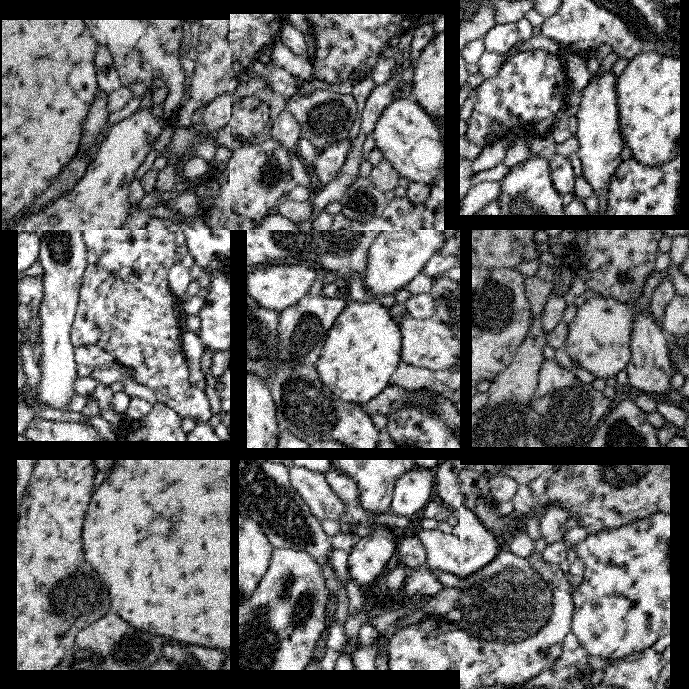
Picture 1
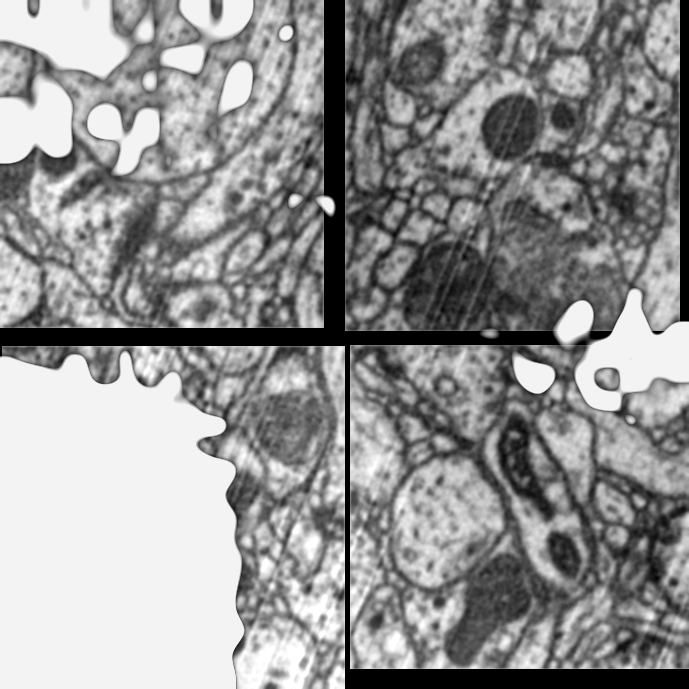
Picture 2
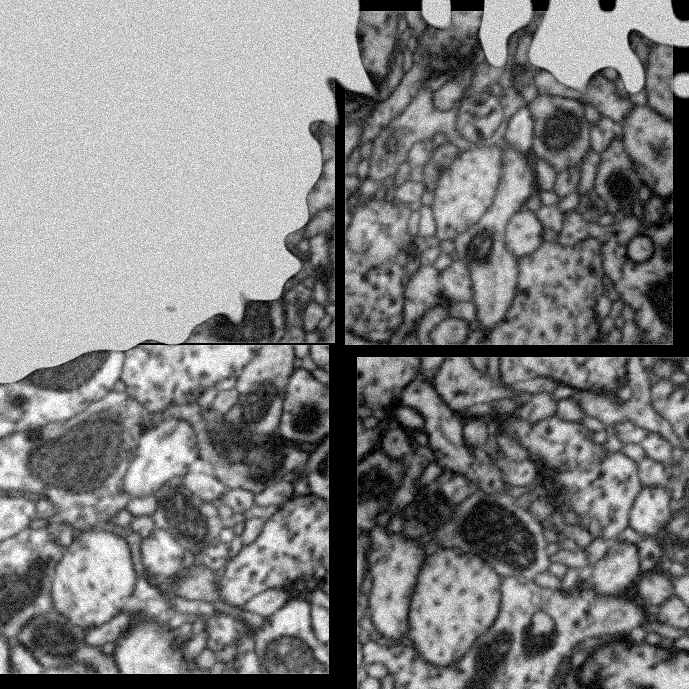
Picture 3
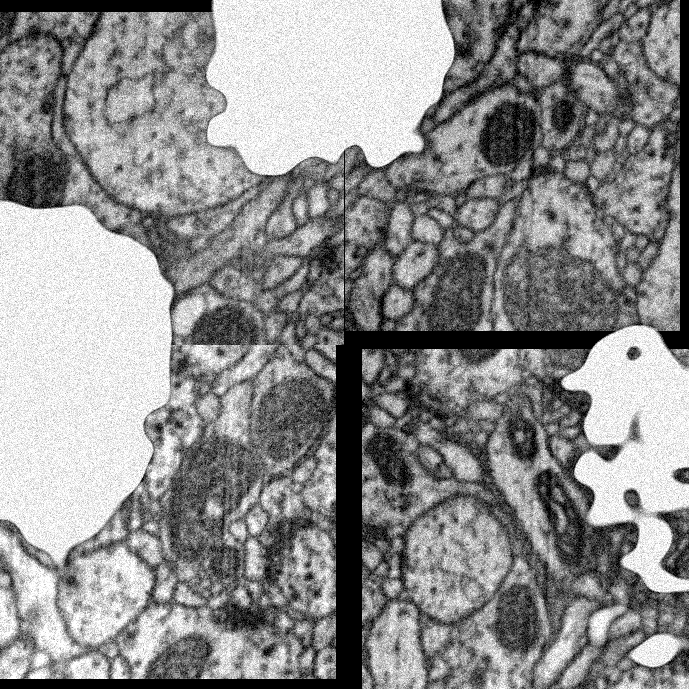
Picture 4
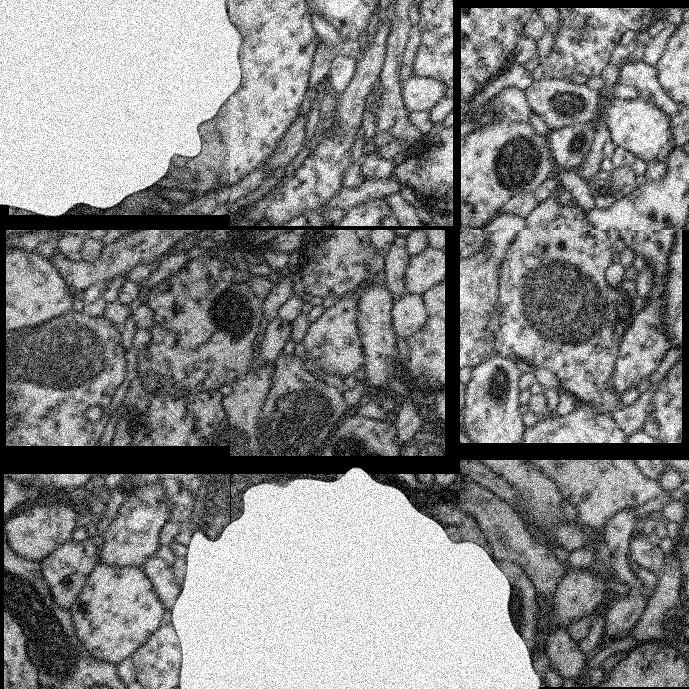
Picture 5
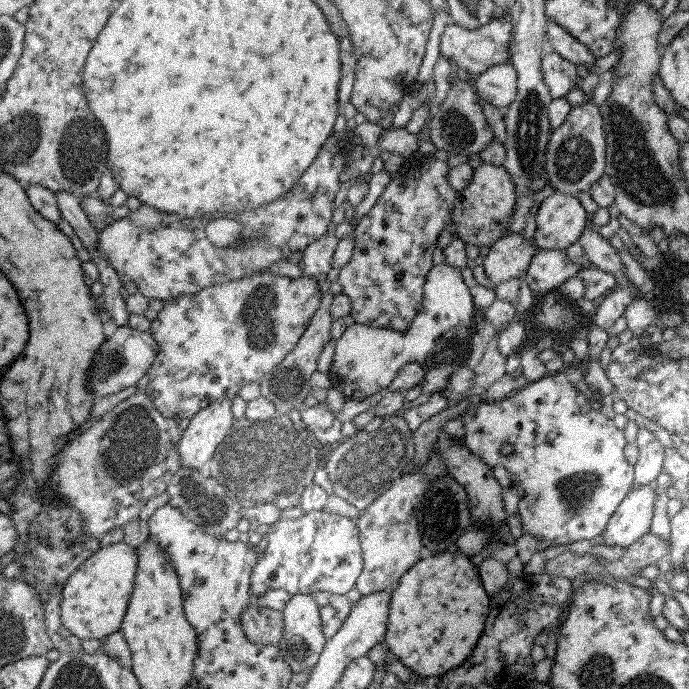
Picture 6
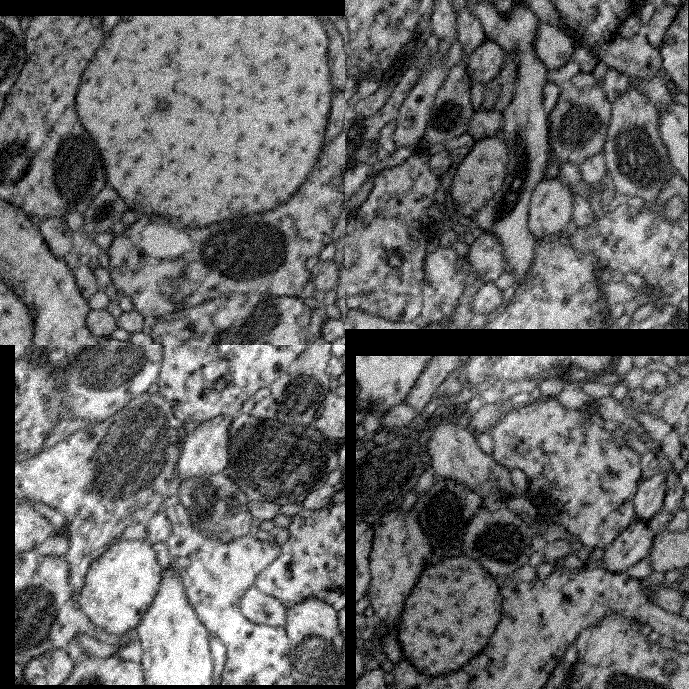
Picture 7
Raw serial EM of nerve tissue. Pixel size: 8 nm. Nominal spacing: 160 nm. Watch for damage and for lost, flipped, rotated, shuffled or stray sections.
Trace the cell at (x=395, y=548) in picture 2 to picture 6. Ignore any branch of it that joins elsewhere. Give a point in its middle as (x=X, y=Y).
(x=438, y=610)

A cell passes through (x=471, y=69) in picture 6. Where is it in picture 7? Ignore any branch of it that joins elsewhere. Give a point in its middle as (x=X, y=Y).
(x=443, y=16)

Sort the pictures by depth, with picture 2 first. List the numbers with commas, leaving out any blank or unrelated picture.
2, 4, 5, 1, 3, 7, 6

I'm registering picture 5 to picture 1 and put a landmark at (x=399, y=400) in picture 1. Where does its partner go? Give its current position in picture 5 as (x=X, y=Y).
(x=157, y=655)

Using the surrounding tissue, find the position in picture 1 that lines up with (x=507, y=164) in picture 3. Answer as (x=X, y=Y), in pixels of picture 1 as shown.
(x=279, y=167)

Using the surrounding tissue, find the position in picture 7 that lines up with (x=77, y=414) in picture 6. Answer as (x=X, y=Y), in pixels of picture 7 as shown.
(x=92, y=409)

